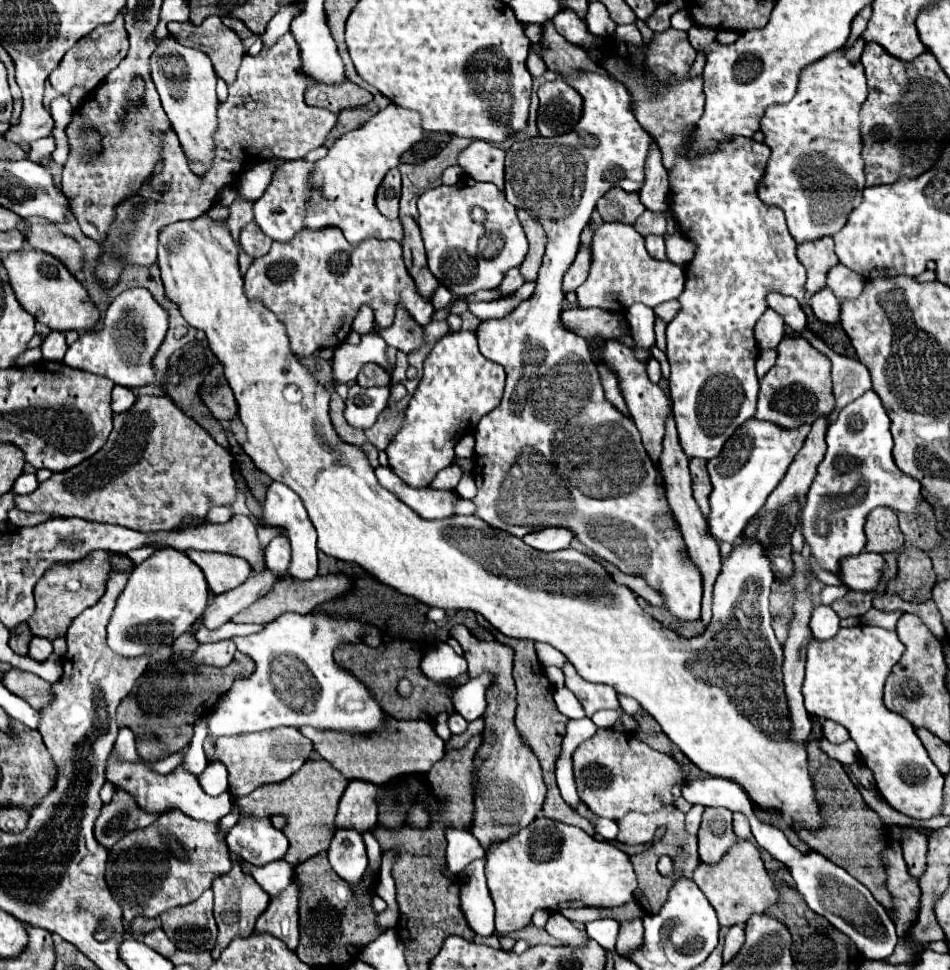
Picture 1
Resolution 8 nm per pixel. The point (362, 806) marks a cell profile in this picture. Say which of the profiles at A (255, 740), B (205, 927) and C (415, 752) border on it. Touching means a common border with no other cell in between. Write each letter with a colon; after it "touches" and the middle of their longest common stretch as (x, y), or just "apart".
A: apart
B: apart
C: touches (365, 779)

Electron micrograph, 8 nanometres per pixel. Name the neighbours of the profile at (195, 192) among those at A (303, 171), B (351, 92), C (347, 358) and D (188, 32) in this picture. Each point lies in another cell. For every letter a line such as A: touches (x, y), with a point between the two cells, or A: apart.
A: touches (293, 159)
B: touches (315, 106)
C: apart
D: touches (237, 69)

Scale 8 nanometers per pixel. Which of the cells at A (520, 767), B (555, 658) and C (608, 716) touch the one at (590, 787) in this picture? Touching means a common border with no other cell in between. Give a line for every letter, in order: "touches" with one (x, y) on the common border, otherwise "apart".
A: apart
B: apart
C: touches (605, 728)

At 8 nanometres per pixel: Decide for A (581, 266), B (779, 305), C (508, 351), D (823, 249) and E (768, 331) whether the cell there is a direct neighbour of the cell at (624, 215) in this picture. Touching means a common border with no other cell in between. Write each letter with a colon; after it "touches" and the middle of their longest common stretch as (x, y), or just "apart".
A: apart
B: apart
C: touches (611, 189)
D: apart
E: apart

